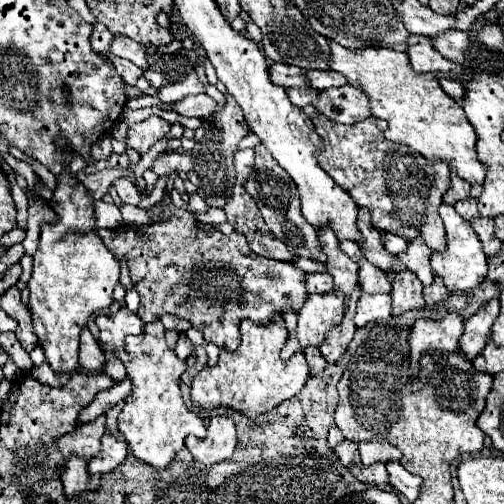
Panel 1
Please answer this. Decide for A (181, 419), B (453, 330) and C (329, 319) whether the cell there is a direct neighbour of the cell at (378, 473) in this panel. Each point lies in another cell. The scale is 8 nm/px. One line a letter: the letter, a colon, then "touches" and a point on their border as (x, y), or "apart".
A: apart
B: apart
C: apart

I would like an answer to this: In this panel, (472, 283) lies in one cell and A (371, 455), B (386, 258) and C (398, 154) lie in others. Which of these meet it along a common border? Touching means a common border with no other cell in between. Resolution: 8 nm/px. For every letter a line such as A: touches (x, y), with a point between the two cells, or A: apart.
A: apart
B: apart
C: touches (444, 230)

